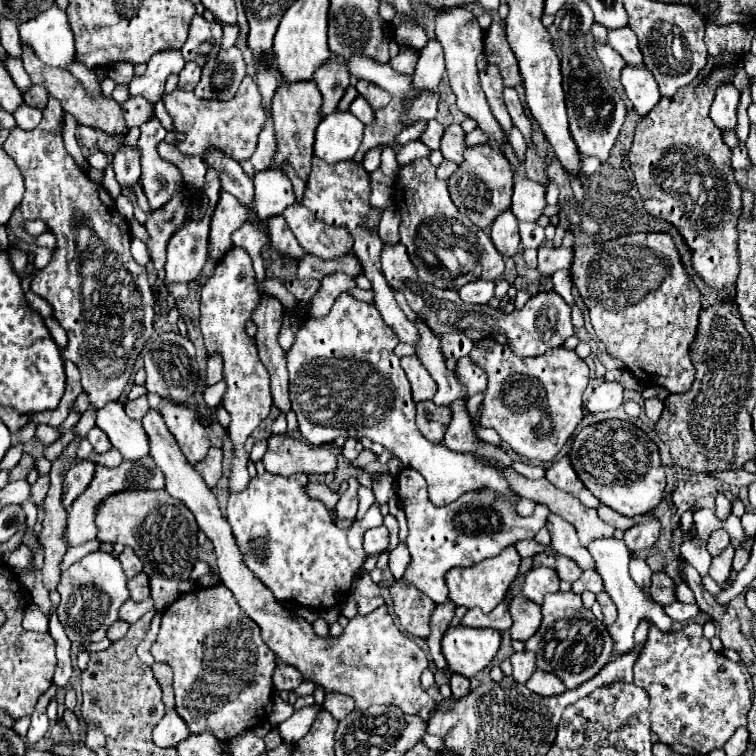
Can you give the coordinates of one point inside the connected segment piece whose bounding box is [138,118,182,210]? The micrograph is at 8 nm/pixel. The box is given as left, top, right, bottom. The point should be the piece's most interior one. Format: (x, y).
(159, 178)

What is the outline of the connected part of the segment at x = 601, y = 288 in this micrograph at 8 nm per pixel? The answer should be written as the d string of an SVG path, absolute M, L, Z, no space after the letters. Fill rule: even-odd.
M664 232L626 234L614 240L574 246L574 260L570 266L572 284L578 288L584 306L588 308L592 328L608 354L624 362L626 370L646 386L662 386L672 394L684 392L692 386L694 366L688 358L690 346L696 338L700 316L700 292L686 274L674 240Z

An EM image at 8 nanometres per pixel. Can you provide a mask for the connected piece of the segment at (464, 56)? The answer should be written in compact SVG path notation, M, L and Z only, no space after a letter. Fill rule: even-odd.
M450 8L444 12L438 12L436 16L436 40L444 48L444 58L446 58L446 74L450 78L450 88L456 94L456 106L460 112L464 112L468 118L476 120L478 130L482 130L500 150L504 150L506 136L504 130L500 128L498 120L492 116L492 110L486 102L486 96L478 84L478 68L476 68L476 58L482 52L482 28L478 26L474 14L464 8Z

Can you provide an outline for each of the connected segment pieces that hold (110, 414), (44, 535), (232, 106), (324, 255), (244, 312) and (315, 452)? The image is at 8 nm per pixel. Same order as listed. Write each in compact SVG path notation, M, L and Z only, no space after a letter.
M108 402L96 412L96 426L108 436L114 448L120 450L124 460L136 460L148 454L148 436L140 428L138 420L130 420L122 408L122 402Z
M80 440L68 444L64 448L64 456L52 462L52 472L50 472L50 490L44 500L44 520L42 520L42 530L38 534L40 544L44 546L44 566L42 566L42 576L44 576L44 586L48 590L54 590L58 580L60 580L60 562L64 552L68 550L68 542L64 538L66 530L66 510L62 508L62 466L72 464L76 458L76 448Z
M246 76L234 94L234 98L220 102L220 100L200 100L192 92L176 88L172 94L162 96L166 112L172 116L178 140L176 146L184 154L202 156L208 146L216 146L228 156L232 156L236 162L248 160L258 144L258 134L262 130L262 124L266 120L264 108L260 104L260 92L256 88L256 82Z
M292 204L284 210L284 220L304 252L320 256L322 260L332 260L352 252L353 237L340 226L328 226L318 220L304 204Z
M230 248L216 266L212 278L202 286L200 300L200 328L204 334L206 352L210 356L220 354L224 362L222 380L226 382L226 392L222 396L222 408L226 408L230 414L228 434L232 440L232 468L228 476L230 494L238 494L250 484L250 474L246 470L248 452L244 444L272 408L268 372L264 372L264 366L260 364L254 338L244 332L244 324L250 320L252 308L256 308L256 300L260 300L260 292L256 290L256 276L250 256L242 248Z
M288 434L270 436L272 448L262 458L262 464L266 472L278 474L278 476L290 476L294 472L304 474L332 474L338 466L336 456L320 446L308 446L302 440L294 440Z

